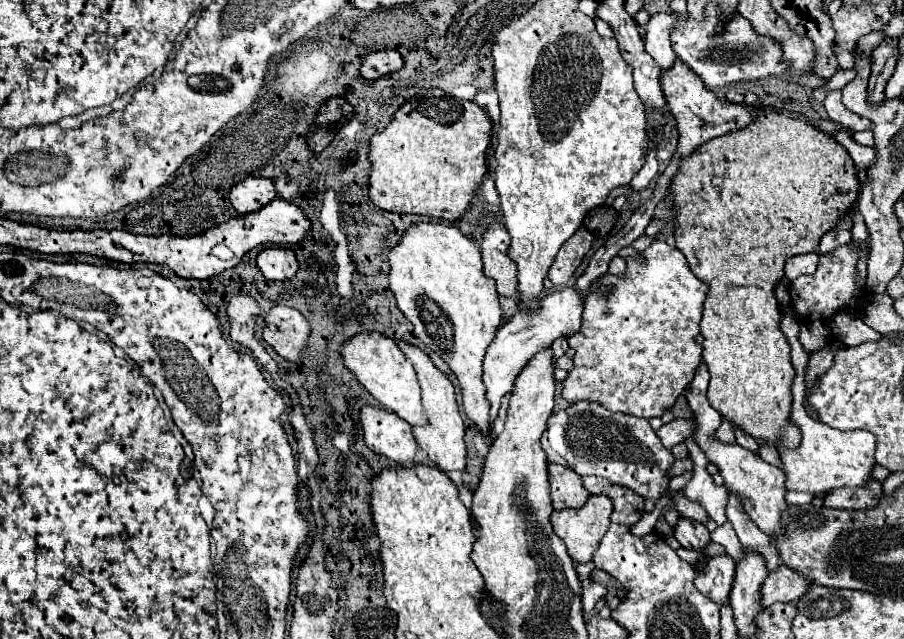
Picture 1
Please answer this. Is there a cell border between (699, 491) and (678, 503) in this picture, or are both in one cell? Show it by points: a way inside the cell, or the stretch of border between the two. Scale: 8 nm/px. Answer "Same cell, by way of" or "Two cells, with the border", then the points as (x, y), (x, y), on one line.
Two cells, with the border (682, 490), (682, 493), (687, 498), (696, 501), (696, 503), (701, 503), (702, 507), (705, 507), (706, 513), (708, 513), (711, 519)

